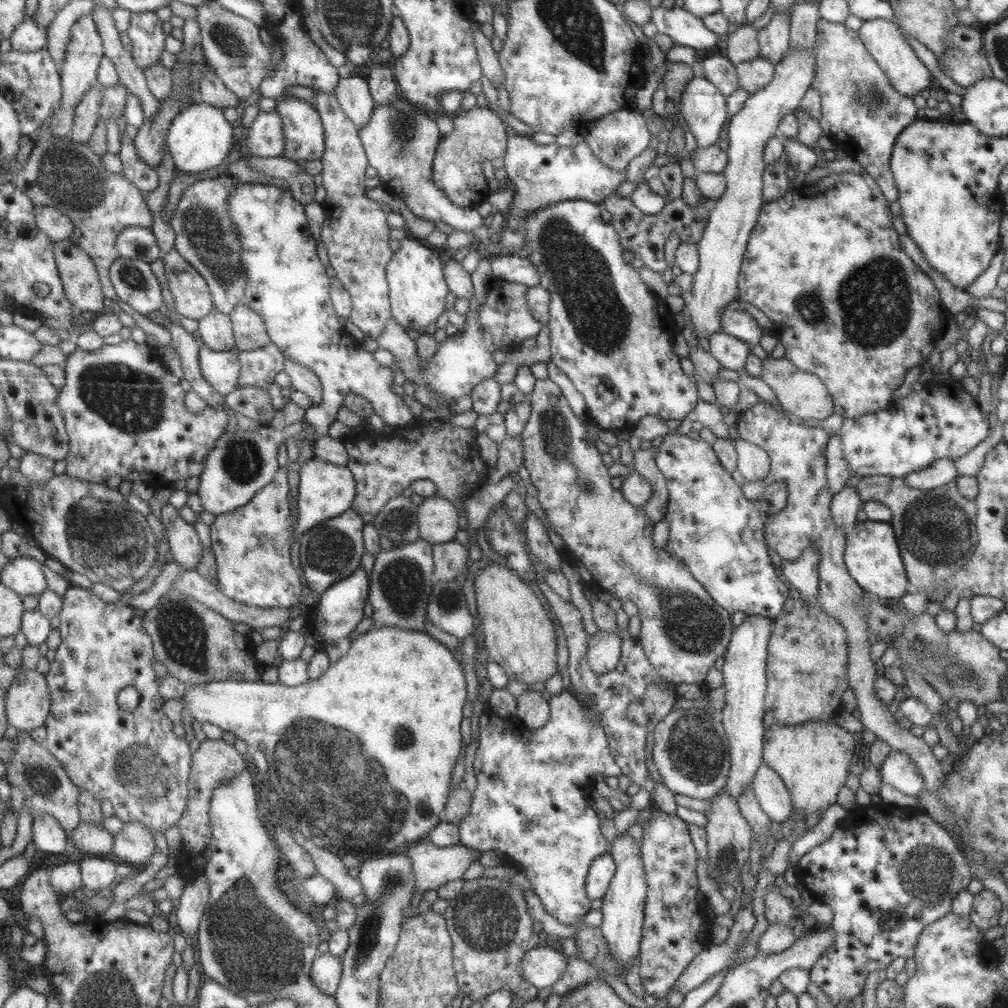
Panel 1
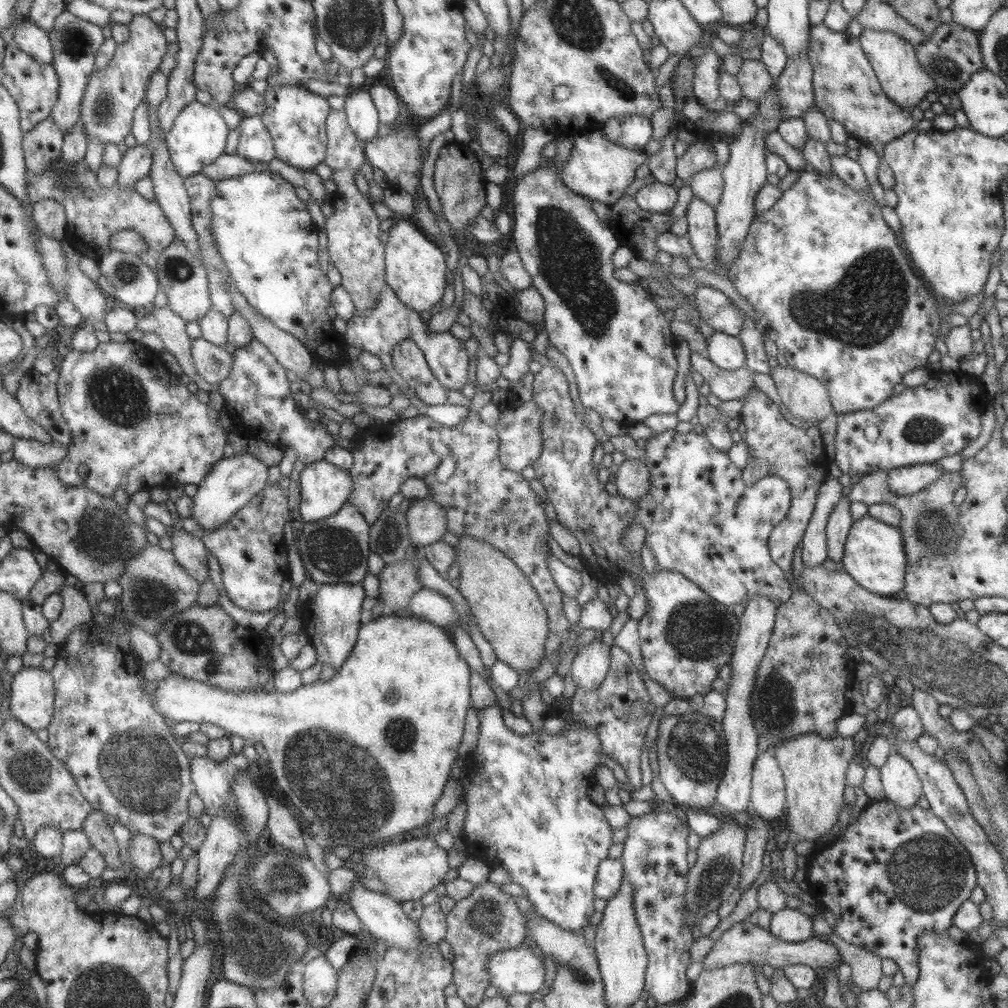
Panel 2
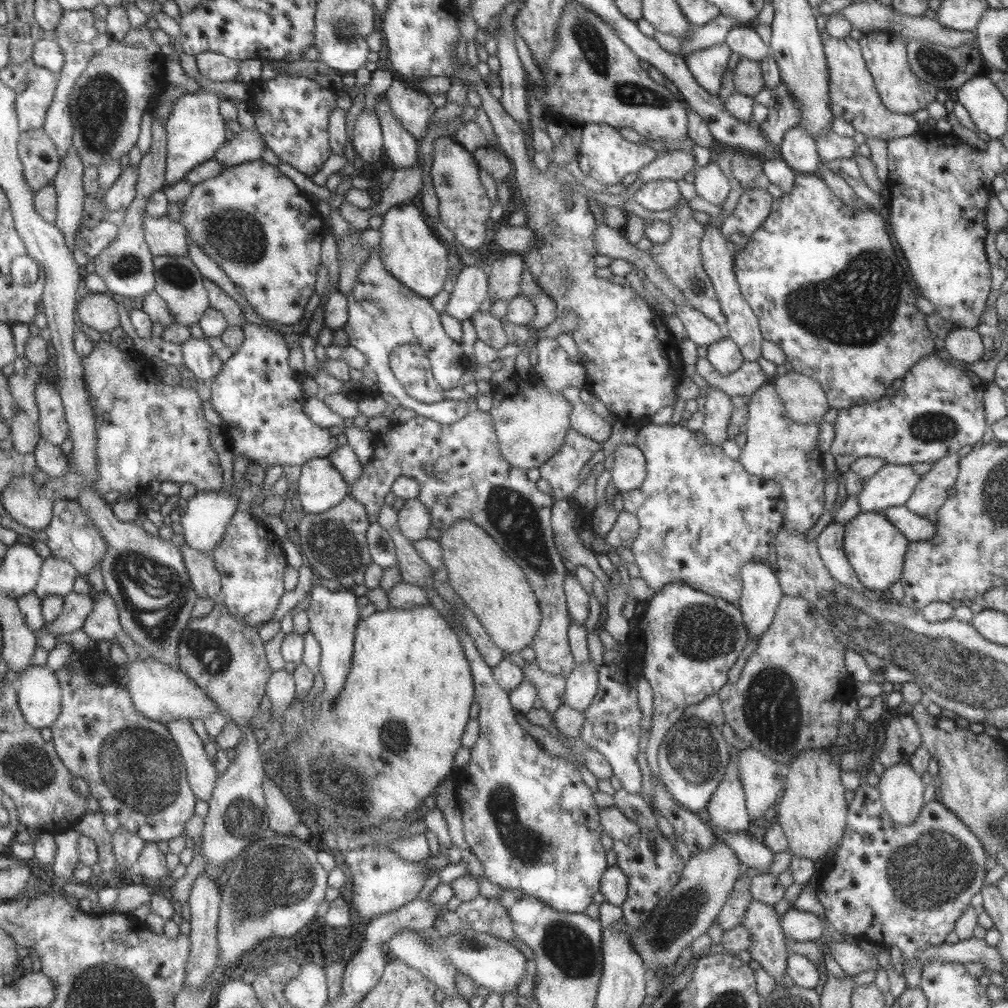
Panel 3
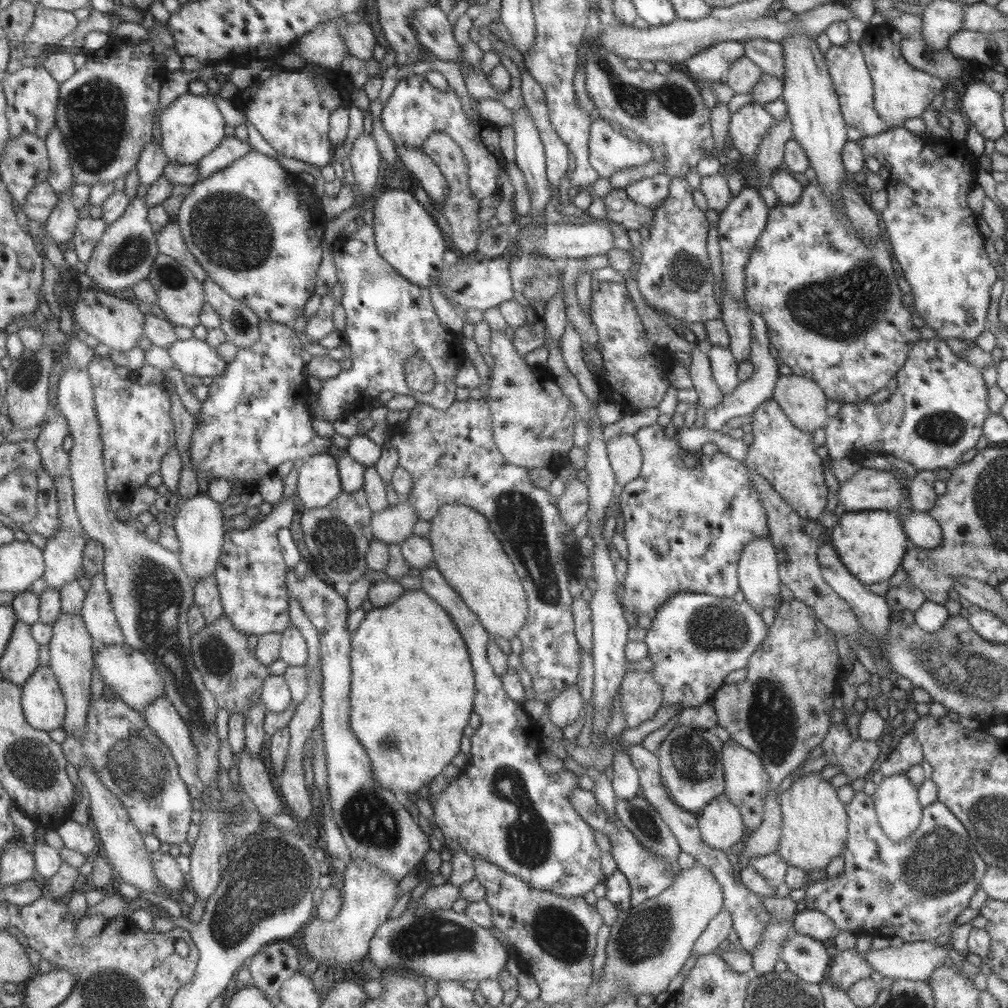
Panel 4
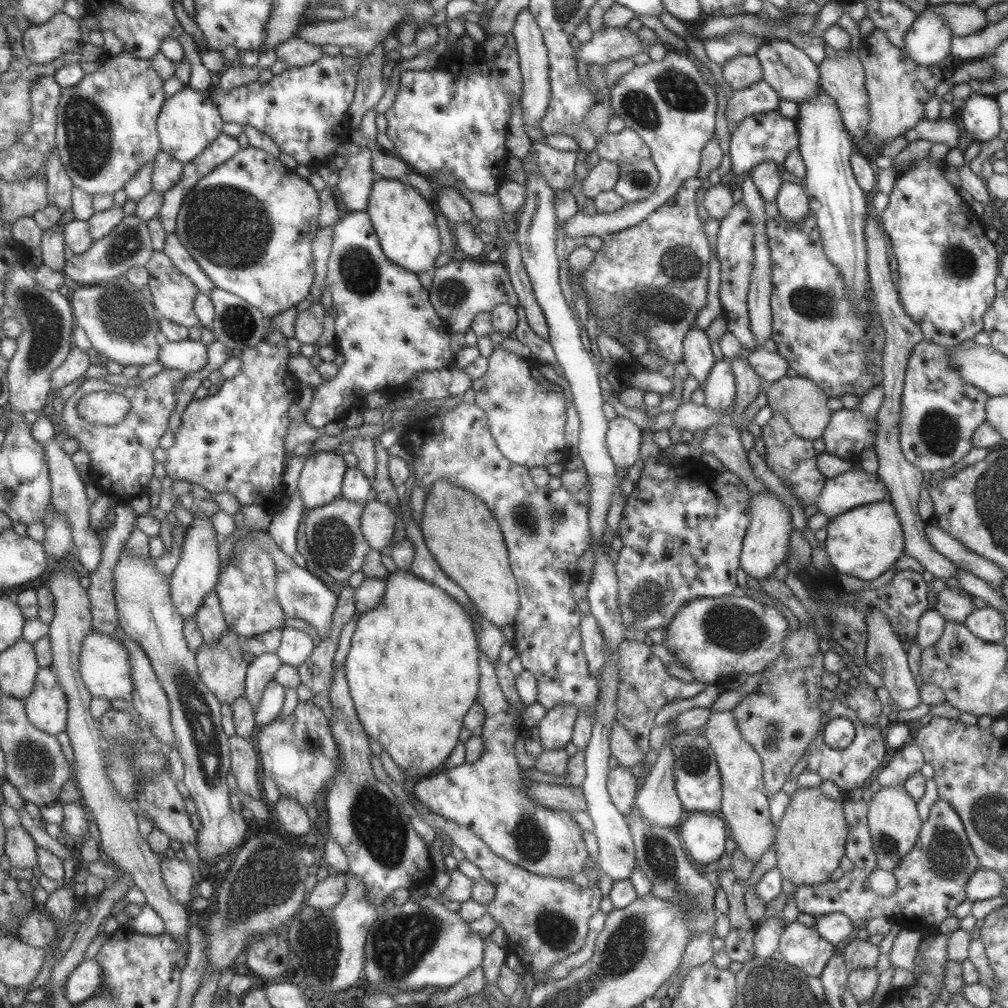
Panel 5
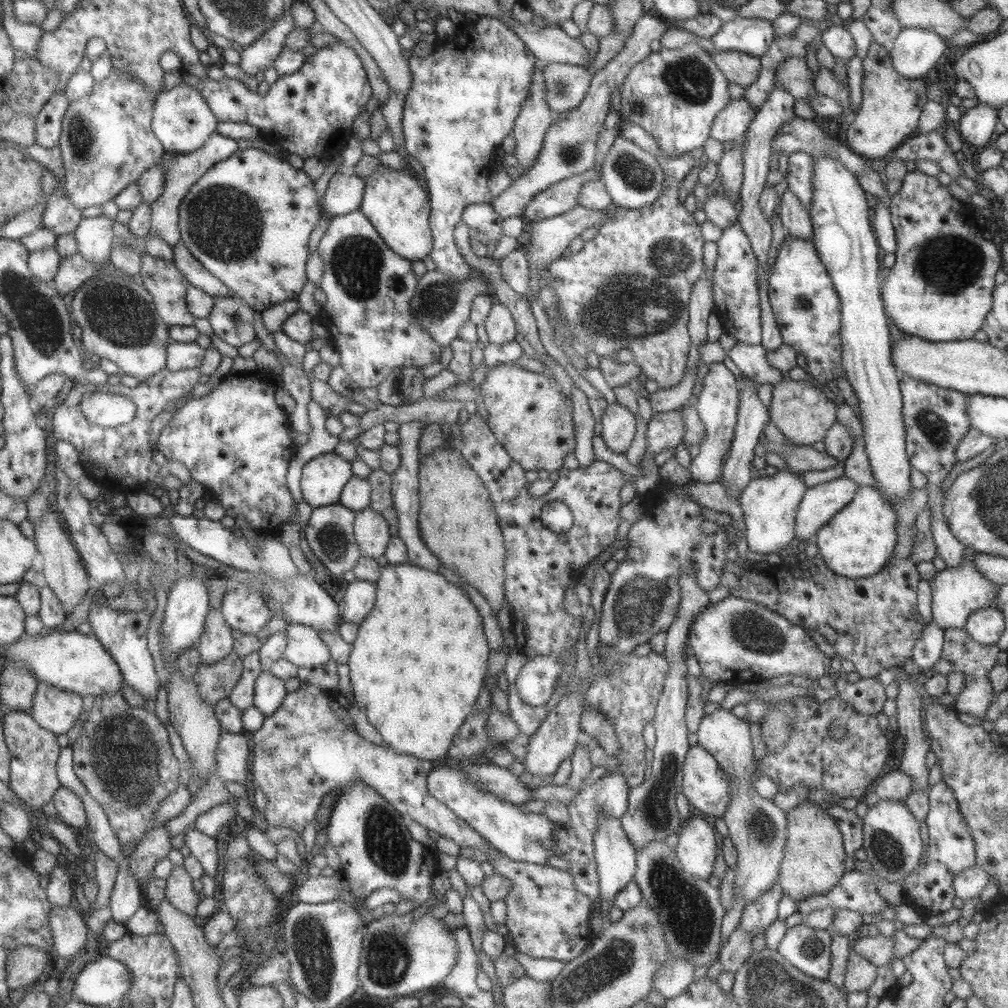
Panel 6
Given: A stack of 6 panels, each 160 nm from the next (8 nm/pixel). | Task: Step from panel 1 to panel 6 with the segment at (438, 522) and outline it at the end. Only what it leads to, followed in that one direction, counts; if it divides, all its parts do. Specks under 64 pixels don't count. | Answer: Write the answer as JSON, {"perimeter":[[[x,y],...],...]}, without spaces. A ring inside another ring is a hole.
{"perimeter":[[[369,507],[357,511],[352,529],[362,556],[376,559],[385,552],[391,536],[381,514]]]}

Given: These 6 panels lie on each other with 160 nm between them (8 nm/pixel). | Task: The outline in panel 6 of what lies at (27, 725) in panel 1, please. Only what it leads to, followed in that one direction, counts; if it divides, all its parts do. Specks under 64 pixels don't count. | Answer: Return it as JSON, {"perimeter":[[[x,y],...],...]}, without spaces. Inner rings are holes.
{"perimeter":[[[40,682],[31,713],[42,728],[66,735],[79,720],[88,701],[77,692],[67,692]]]}

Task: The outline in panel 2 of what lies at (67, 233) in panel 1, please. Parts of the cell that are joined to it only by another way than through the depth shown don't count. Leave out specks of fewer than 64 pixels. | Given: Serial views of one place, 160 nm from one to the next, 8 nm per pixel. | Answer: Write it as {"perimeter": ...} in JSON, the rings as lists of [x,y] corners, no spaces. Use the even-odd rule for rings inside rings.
{"perimeter":[[[51,199],[35,203],[33,210],[35,225],[41,233],[63,242],[68,235],[68,217],[65,206]]]}

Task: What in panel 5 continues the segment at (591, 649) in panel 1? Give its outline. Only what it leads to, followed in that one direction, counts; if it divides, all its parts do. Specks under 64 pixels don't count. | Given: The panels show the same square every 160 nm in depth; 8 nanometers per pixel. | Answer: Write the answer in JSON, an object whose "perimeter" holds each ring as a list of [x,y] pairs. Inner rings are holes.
{"perimeter":[[[559,704],[546,711],[537,725],[541,752],[553,748],[565,748],[571,741],[577,712],[578,710],[571,704]]]}

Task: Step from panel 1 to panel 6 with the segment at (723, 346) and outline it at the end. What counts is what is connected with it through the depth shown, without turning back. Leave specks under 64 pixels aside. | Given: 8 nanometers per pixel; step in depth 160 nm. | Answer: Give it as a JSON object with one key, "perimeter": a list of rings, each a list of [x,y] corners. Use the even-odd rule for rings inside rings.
{"perimeter":[[[722,362],[708,364],[708,371],[705,373],[702,382],[702,390],[697,396],[698,403],[694,405],[694,407],[703,423],[705,438],[699,446],[699,453],[697,453],[692,460],[691,481],[707,483],[716,481],[716,477],[720,473],[720,466],[724,464],[728,456],[734,426],[736,425],[739,382],[737,382],[736,376],[730,372]]]}

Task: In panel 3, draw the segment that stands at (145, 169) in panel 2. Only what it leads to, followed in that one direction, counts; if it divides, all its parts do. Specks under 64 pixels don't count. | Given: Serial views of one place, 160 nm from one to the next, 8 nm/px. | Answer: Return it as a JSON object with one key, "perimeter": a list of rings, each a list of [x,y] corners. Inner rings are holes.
{"perimeter":[[[139,164],[138,167],[129,165],[123,169],[121,177],[113,184],[113,188],[106,192],[103,200],[111,212],[123,214],[131,207],[137,197],[139,174]]]}

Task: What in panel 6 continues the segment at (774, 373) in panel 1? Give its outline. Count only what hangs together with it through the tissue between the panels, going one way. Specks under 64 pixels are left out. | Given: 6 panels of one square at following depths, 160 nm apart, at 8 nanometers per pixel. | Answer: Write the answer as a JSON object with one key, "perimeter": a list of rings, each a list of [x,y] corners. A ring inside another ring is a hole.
{"perimeter":[[[781,379],[772,385],[772,397],[769,404],[770,421],[796,445],[812,445],[822,441],[831,424],[836,421],[836,404],[811,381]]]}

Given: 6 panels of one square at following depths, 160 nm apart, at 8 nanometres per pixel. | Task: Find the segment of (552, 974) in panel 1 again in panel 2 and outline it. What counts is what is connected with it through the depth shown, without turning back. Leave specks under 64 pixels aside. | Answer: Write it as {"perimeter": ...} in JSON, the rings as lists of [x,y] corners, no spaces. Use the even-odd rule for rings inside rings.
{"perimeter":[[[530,947],[509,949],[509,951],[505,950],[492,954],[486,960],[486,971],[490,984],[497,988],[497,995],[505,1000],[516,992],[529,995],[541,990],[541,987],[544,986],[545,970],[543,969],[543,961],[531,952]]]}

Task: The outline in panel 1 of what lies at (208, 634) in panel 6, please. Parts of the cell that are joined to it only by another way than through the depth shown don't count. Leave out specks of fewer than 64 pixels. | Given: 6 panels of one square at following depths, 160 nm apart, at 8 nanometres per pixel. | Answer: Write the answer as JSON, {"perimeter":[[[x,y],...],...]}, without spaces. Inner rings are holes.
{"perimeter":[[[168,501],[161,509],[160,518],[167,532],[169,546],[175,561],[187,569],[194,569],[200,562],[204,549],[194,525],[179,517],[178,509]]]}

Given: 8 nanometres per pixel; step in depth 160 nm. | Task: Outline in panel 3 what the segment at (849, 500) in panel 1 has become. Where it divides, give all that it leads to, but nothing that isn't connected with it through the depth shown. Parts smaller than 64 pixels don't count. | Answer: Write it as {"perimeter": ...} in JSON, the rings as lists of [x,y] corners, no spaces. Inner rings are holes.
{"perimeter":[[[831,521],[815,539],[819,558],[829,574],[848,589],[860,592],[869,598],[879,599],[882,594],[865,588],[856,577],[843,550],[844,524]]]}

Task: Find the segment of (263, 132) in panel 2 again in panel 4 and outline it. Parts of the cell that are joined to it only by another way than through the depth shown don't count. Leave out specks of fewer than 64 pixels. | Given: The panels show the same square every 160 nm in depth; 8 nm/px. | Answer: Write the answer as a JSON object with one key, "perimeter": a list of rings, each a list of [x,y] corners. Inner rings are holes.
{"perimeter":[[[225,136],[224,139],[221,139],[219,146],[195,164],[198,172],[195,180],[204,180],[214,172],[223,170],[223,168],[247,154],[250,149],[251,146],[247,141],[238,140],[235,136]]]}

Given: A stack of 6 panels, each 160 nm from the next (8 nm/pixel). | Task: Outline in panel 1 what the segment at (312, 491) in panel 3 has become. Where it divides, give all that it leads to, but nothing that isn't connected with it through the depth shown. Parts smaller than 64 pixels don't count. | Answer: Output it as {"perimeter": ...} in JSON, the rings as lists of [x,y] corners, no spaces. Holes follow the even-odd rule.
{"perimeter":[[[312,456],[305,464],[300,465],[298,479],[295,534],[304,533],[313,525],[339,516],[349,509],[353,502],[356,484],[346,467],[329,464]]]}

